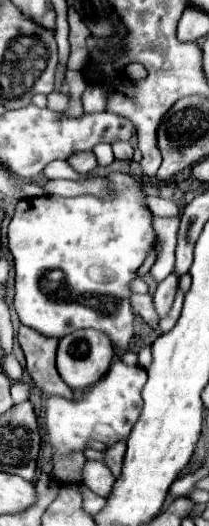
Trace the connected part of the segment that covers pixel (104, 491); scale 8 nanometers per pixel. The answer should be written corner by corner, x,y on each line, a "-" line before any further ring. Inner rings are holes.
86,461
84,465
84,483
102,497
108,497
112,493
114,485
114,475
112,471
102,463
102,461

